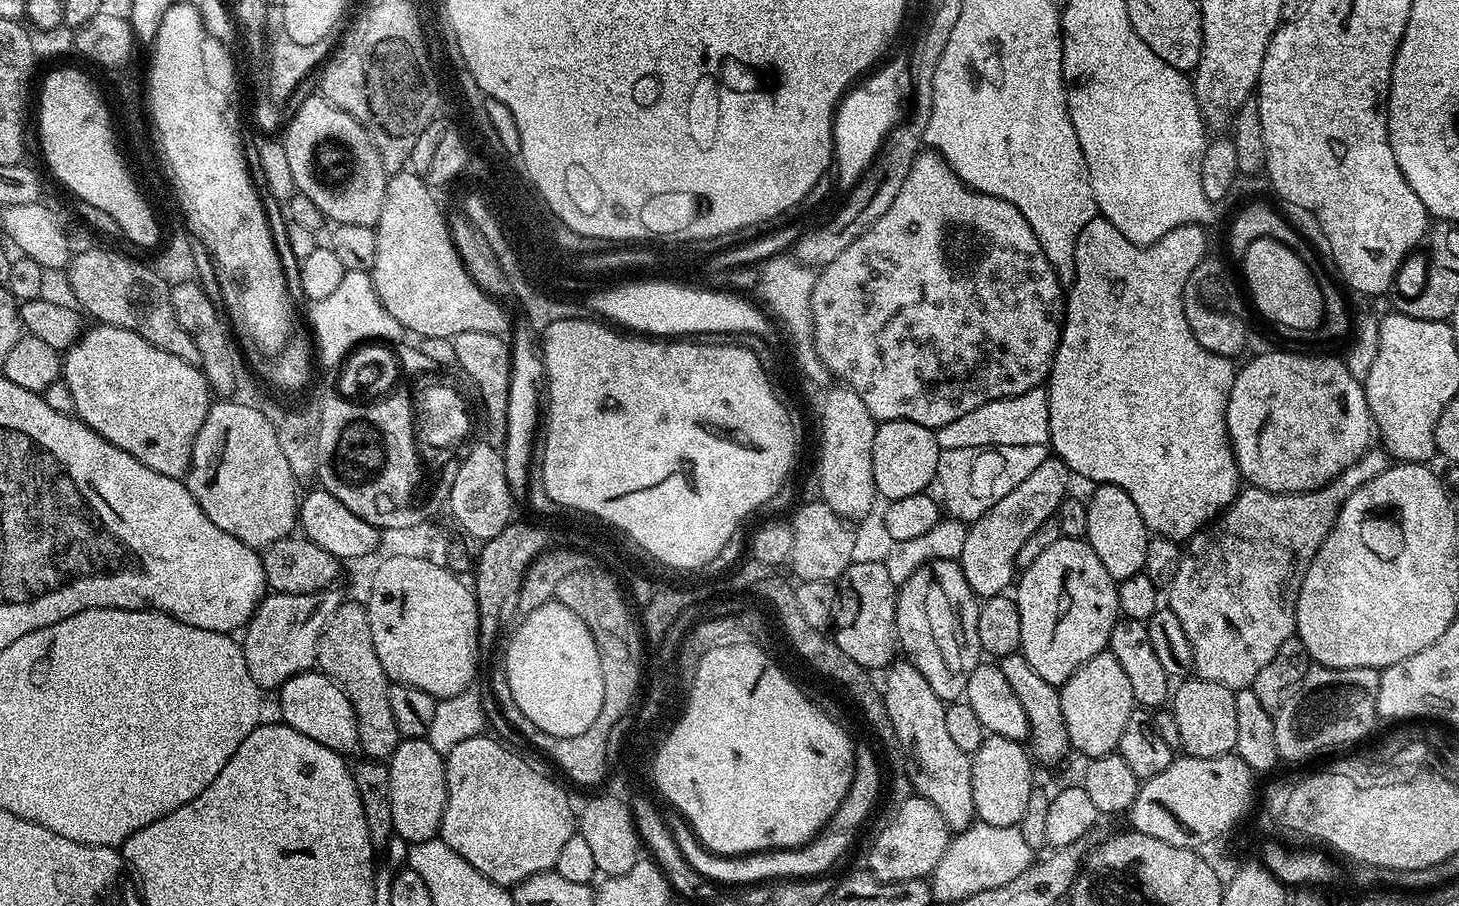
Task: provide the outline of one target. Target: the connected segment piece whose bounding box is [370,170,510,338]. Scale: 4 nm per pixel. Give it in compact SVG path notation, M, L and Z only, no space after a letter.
M405 170L388 176L382 214L374 227L378 254L370 275L382 306L386 306L409 333L417 332L420 338L451 338L463 332L498 336L509 331L510 318L508 322L507 314L496 305L499 303L466 274L448 233L445 213L432 199L423 175L415 176L411 170Z

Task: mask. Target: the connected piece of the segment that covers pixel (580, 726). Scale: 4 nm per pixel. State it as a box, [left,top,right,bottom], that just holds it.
[502,602,606,738]

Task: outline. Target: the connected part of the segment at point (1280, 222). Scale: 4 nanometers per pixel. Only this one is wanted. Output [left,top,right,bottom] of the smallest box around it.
[1228,204,1348,336]

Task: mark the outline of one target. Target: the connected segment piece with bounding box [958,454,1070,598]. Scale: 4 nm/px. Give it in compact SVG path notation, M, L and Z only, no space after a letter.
M1049 455L1048 460L1042 462L1042 466L1031 472L1020 485L1014 486L1014 490L1010 490L1010 494L1006 494L1002 502L994 502L994 506L990 506L986 514L968 524L966 543L958 563L966 582L977 597L1001 595L1007 589L1004 587L1013 583L1018 550L1026 546L1026 538L1030 538L1030 534L1034 534L1034 530L1038 530L1042 522L1057 515L1061 504L1069 495L1068 479L1068 467L1059 456Z

